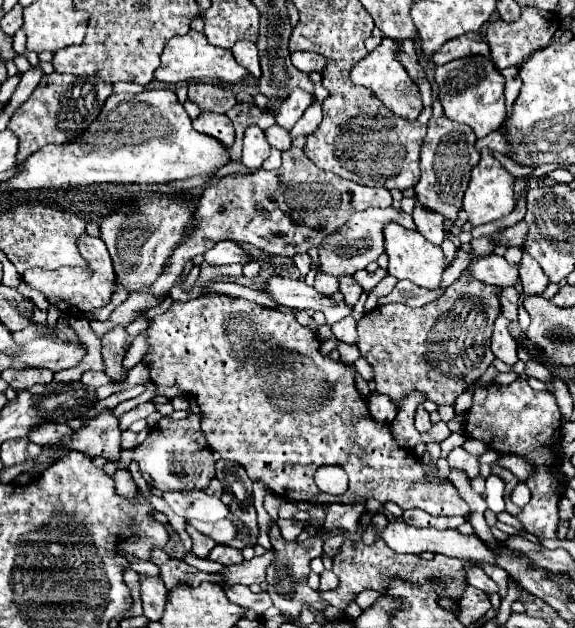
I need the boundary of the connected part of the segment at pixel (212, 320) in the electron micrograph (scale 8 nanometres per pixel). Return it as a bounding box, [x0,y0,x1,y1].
[145,294,469,516]

